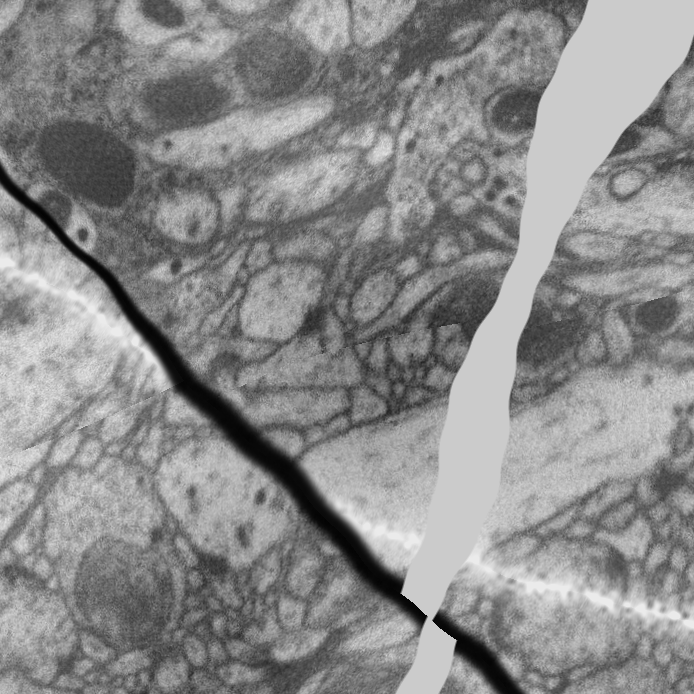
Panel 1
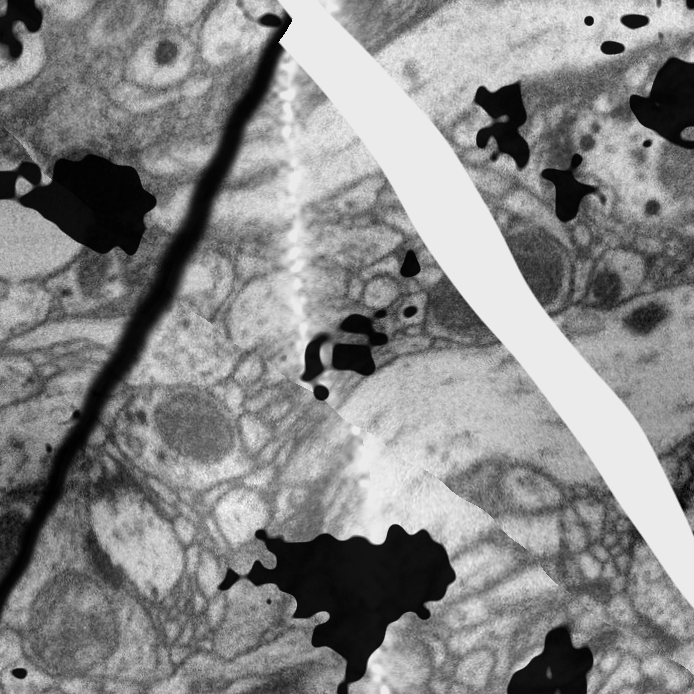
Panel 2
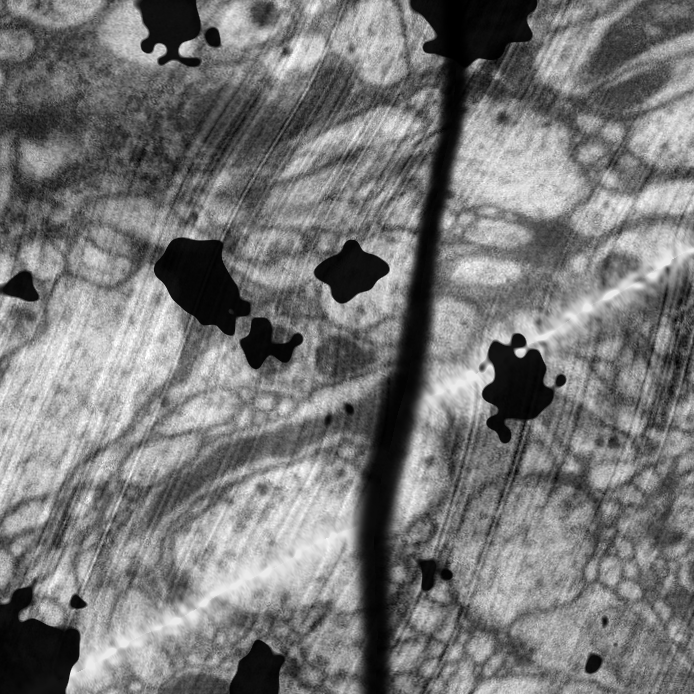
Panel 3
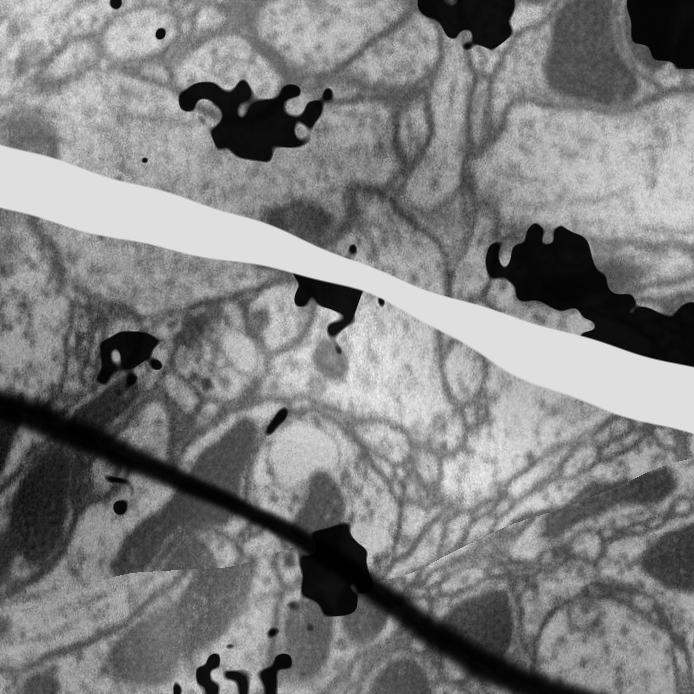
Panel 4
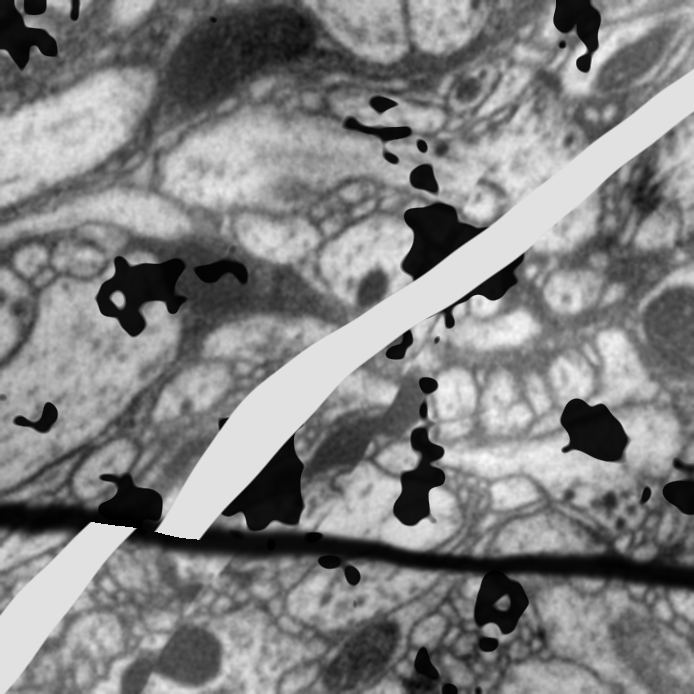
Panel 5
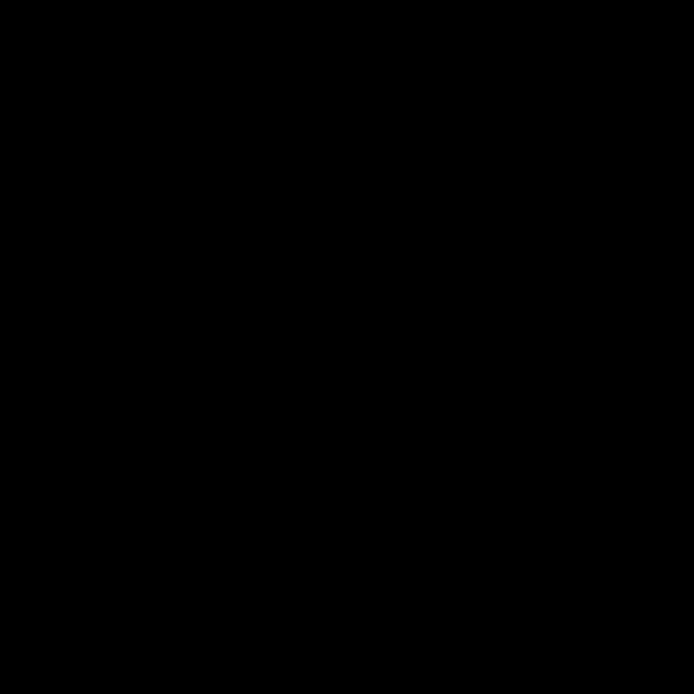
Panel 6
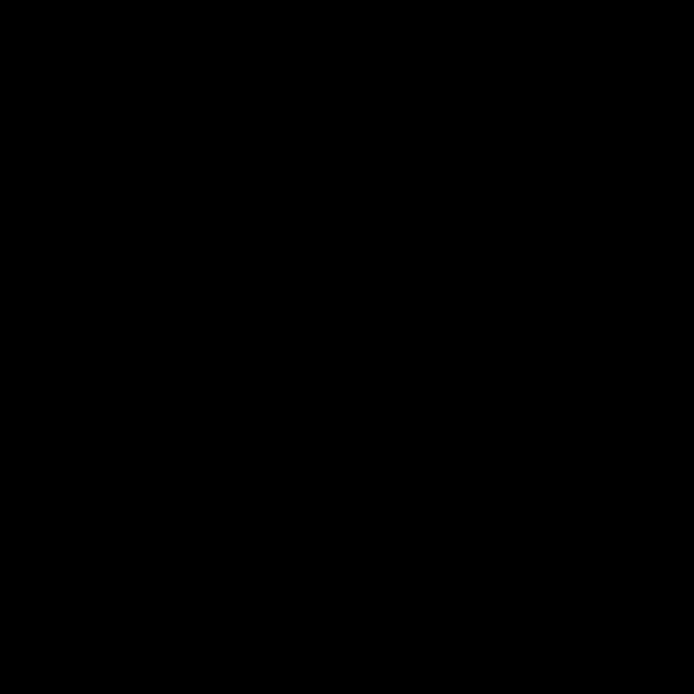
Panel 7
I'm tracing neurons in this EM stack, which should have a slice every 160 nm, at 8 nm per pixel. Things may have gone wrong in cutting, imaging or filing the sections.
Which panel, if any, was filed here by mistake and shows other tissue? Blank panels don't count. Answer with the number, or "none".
4

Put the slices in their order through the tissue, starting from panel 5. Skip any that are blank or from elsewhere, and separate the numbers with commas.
5, 3, 1, 2

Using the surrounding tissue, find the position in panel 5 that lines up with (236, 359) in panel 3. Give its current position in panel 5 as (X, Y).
(213, 342)

